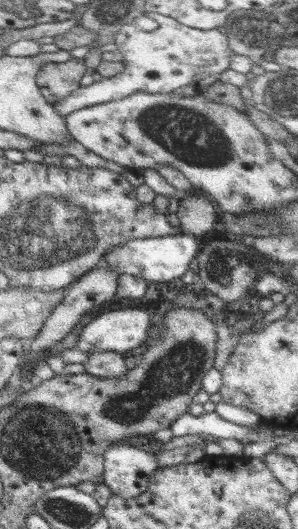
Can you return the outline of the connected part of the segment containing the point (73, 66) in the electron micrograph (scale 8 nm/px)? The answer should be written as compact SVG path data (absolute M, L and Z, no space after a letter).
M69 59L67 62L43 64L35 76L39 93L52 105L61 97L79 88L81 76L87 73L85 59Z

